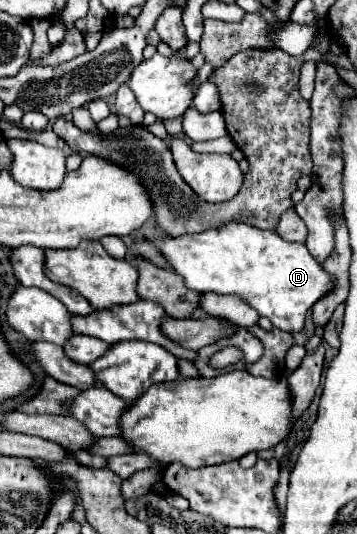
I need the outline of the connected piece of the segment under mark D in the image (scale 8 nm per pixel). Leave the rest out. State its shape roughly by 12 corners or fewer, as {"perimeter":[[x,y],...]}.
{"perimeter":[[231,221],[149,239],[187,289],[287,333],[333,285],[303,243]]}

